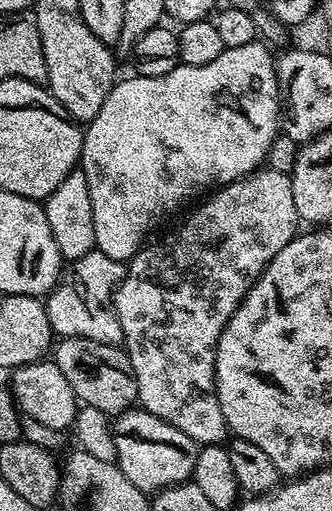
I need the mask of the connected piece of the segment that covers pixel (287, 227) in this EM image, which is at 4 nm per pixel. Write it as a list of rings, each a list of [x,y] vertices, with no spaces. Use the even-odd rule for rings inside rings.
[[[261,168],[247,174],[245,178],[240,178],[236,182],[229,182],[219,187],[215,192],[209,193],[208,196],[209,198],[173,234],[166,235],[161,242],[149,241],[140,247],[140,251],[127,263],[124,278],[120,281],[120,287],[114,292],[114,309],[118,320],[122,324],[122,332],[124,333],[122,346],[128,352],[128,359],[134,368],[134,376],[138,384],[136,396],[139,409],[144,409],[148,416],[153,419],[162,421],[168,426],[173,426],[178,432],[190,436],[190,440],[194,440],[201,447],[221,445],[225,441],[223,438],[226,436],[228,438],[230,434],[216,395],[216,345],[220,339],[220,334],[226,328],[228,321],[234,316],[234,312],[242,304],[242,300],[248,294],[248,289],[260,279],[260,273],[267,268],[270,260],[274,260],[274,256],[278,256],[278,252],[282,252],[282,248],[286,248],[286,244],[290,244],[290,240],[297,237],[298,234],[298,229],[296,230],[298,219],[294,208],[292,179],[282,172],[274,172],[270,168]]]

